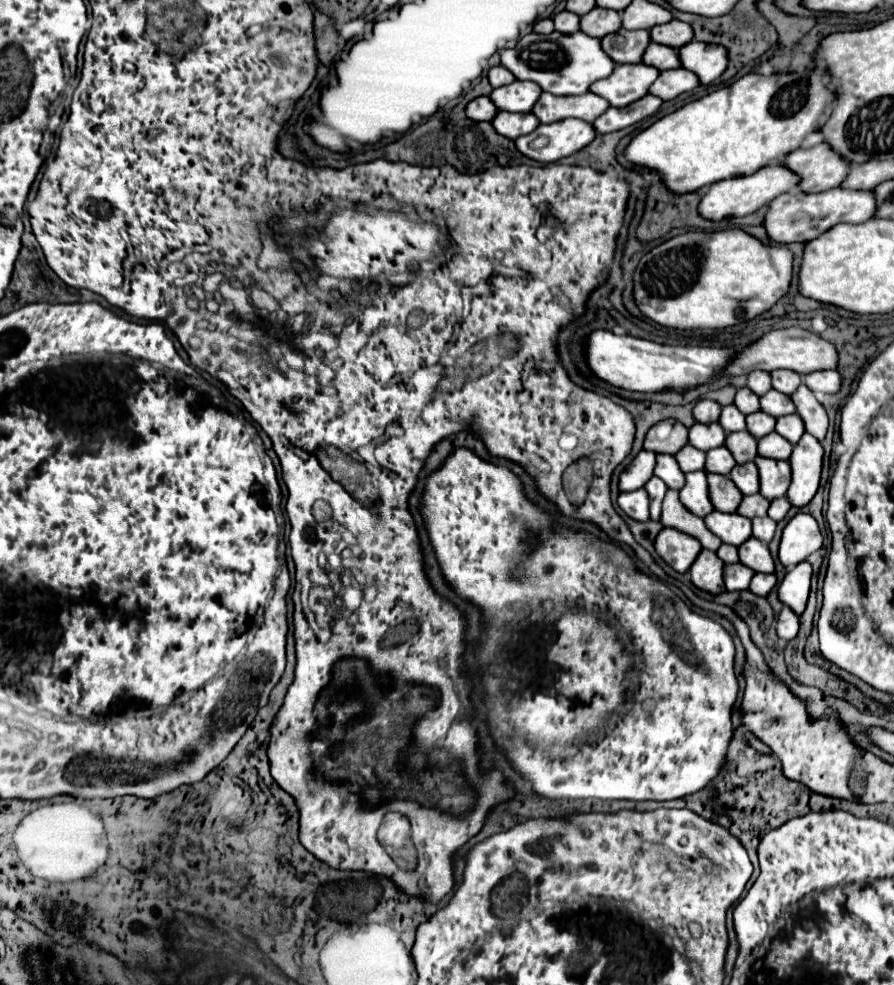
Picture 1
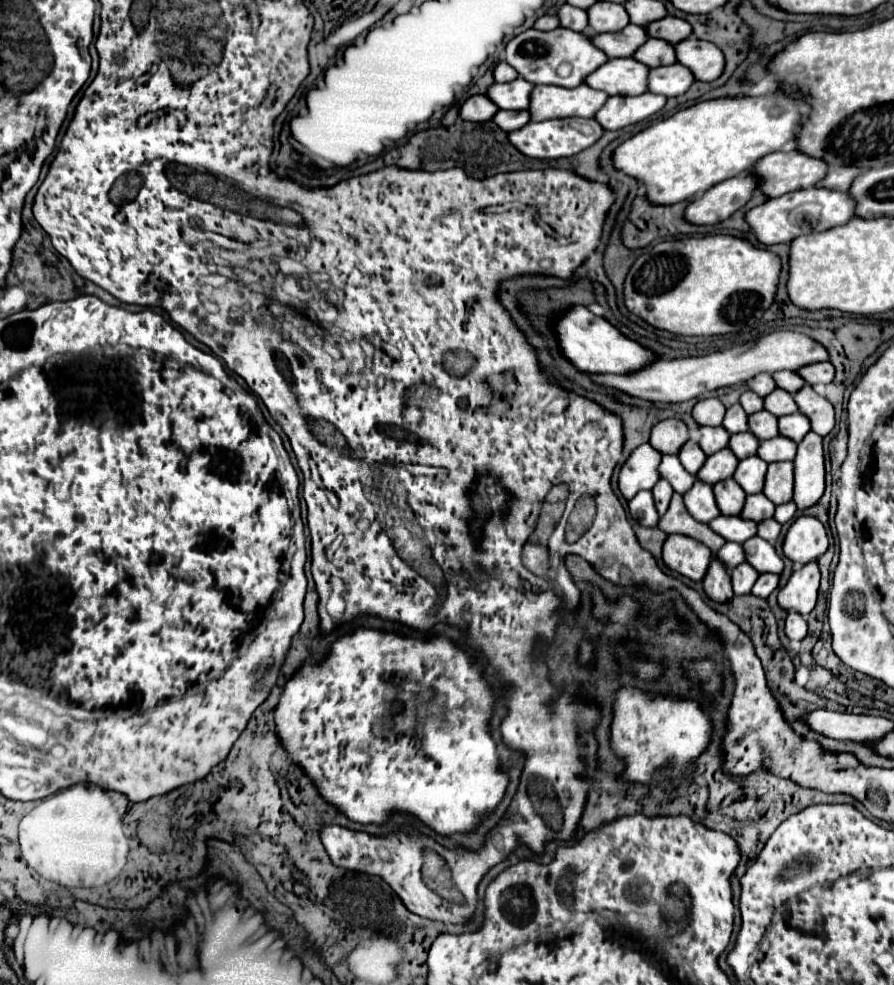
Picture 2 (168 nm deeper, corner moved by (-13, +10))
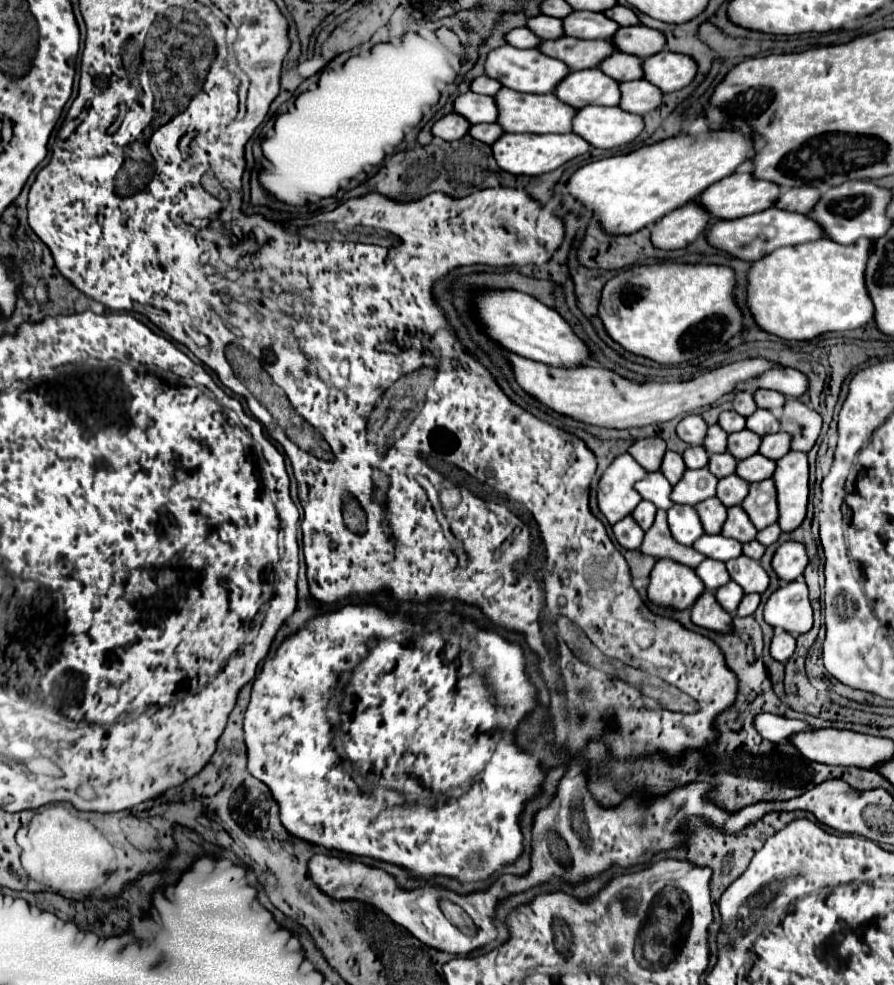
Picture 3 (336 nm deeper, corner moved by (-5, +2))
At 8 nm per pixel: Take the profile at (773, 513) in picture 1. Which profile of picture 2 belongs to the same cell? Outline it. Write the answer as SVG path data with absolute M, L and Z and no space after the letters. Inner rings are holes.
M786 502L786 504L776 506L774 518L776 518L780 524L786 524L794 514L796 514L796 504L794 504L794 502Z

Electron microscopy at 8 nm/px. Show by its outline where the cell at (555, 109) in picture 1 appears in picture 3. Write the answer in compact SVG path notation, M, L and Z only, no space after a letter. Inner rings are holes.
M500 88L494 96L498 118L496 124L502 126L504 132L528 132L528 134L566 134L570 132L570 122L576 114L572 106L558 102L554 94L522 94L510 88Z

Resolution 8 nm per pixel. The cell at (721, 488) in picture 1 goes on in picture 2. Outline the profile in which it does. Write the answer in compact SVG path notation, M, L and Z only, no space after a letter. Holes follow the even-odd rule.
M726 478L714 484L714 496L722 514L740 514L740 510L744 508L746 492L736 484L734 478Z

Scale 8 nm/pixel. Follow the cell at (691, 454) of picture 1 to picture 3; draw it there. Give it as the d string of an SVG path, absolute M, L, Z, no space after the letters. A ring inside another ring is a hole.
M666 452L662 458L662 466L660 472L666 476L666 480L674 486L678 482L678 478L682 478L686 466L682 462L682 456L678 452Z

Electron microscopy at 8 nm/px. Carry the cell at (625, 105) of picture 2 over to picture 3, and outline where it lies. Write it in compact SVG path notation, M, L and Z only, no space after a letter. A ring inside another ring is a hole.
M586 106L576 110L572 132L594 148L616 148L632 142L644 128L642 116L626 114L618 106Z

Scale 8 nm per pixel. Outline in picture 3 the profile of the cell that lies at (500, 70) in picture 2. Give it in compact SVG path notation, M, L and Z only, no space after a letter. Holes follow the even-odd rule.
M480 76L480 78L472 80L472 84L470 84L470 90L472 90L472 92L476 92L476 94L486 94L486 96L494 96L494 94L496 94L496 92L500 90L500 86L498 86L498 82L494 82L492 78Z

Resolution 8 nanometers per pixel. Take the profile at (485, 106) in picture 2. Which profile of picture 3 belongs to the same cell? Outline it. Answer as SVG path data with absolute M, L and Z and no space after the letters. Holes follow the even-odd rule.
M446 114L444 118L440 118L434 126L432 126L432 136L442 138L446 142L458 140L468 132L470 124L464 118L458 118L458 114Z

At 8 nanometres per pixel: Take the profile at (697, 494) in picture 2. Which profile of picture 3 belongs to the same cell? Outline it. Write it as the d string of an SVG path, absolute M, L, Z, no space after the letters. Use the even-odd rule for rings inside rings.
M672 506L668 510L668 528L672 538L682 546L692 546L702 534L702 524L692 506Z

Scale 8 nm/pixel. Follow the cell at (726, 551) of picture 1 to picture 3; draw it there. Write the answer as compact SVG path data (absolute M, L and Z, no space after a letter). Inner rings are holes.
M706 558L698 568L696 568L696 576L704 582L704 586L708 590L718 590L720 586L730 582L730 576L726 574L726 566L724 562L714 562L710 558Z

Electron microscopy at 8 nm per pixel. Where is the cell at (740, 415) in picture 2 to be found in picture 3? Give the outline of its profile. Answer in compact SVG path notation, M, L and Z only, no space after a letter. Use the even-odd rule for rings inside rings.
M714 424L708 428L702 446L708 454L722 454L722 452L726 452L726 438L728 438L728 434L724 434L724 430L718 428L718 424Z

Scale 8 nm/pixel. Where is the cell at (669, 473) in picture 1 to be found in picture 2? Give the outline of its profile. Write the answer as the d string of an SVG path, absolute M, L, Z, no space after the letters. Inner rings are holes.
M664 454L662 462L658 466L658 472L662 478L666 478L676 492L684 494L690 490L690 486L694 484L694 476L682 466L680 458L676 454Z

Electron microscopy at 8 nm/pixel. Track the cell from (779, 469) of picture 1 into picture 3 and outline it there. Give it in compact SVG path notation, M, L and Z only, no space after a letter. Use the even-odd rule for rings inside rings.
M764 480L764 482L756 482L754 486L750 486L750 492L740 506L744 508L744 512L748 514L756 530L764 530L766 526L774 524L778 520L774 482Z

